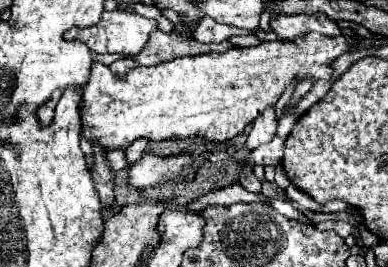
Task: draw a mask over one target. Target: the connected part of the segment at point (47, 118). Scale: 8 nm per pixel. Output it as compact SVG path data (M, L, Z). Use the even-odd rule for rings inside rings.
M55 92L55 94L53 94L53 98L49 100L49 104L45 104L45 106L41 106L41 108L39 108L39 112L37 112L37 114L39 114L41 122L45 122L45 124L49 124L49 122L51 122L51 118L53 118L53 106L57 104L57 98L59 98L59 96L61 96L61 94L57 94L57 92Z

